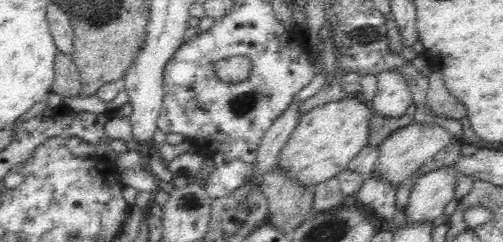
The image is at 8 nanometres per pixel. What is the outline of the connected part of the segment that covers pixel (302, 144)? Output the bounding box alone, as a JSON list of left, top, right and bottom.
[274,95,374,186]

